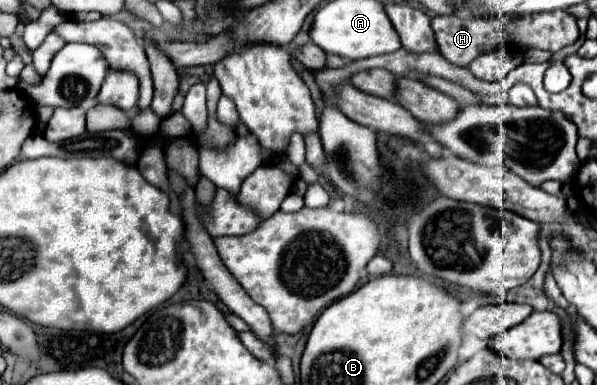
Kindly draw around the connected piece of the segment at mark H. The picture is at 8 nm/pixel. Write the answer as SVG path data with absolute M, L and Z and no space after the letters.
M436 16L432 20L440 54L456 64L468 66L476 56L498 50L500 32L498 22L476 16Z

